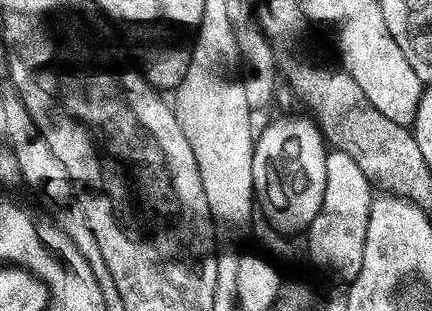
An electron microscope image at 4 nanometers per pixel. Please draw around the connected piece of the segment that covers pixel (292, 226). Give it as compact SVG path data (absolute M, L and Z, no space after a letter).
M307 115L301 117L280 117L269 120L268 126L255 134L252 146L252 188L258 209L265 213L267 224L281 234L296 233L307 230L322 207L322 199L326 191L325 163L329 150L320 128Z

